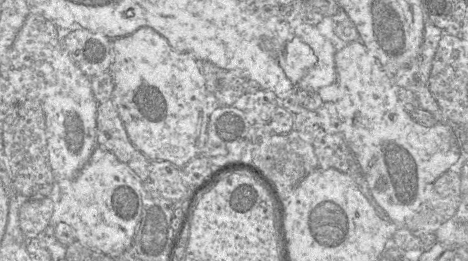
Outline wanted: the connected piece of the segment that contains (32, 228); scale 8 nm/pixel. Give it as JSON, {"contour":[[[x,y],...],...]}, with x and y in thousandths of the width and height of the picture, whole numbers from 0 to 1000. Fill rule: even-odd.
{"contour":[[[113,759],[53,766],[41,801],[41,858],[53,912],[90,908],[109,862],[113,805]]]}

